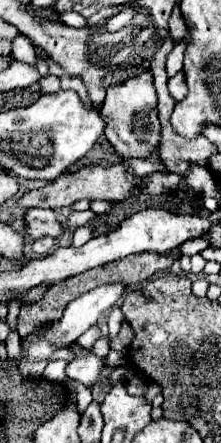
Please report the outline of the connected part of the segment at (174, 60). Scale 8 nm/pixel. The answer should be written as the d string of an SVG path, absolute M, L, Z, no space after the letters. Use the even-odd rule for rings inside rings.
M189 31L187 35L177 43L177 47L169 53L169 59L167 59L167 75L171 77L173 73L181 71L183 69L183 57L185 57L185 45L189 43Z

